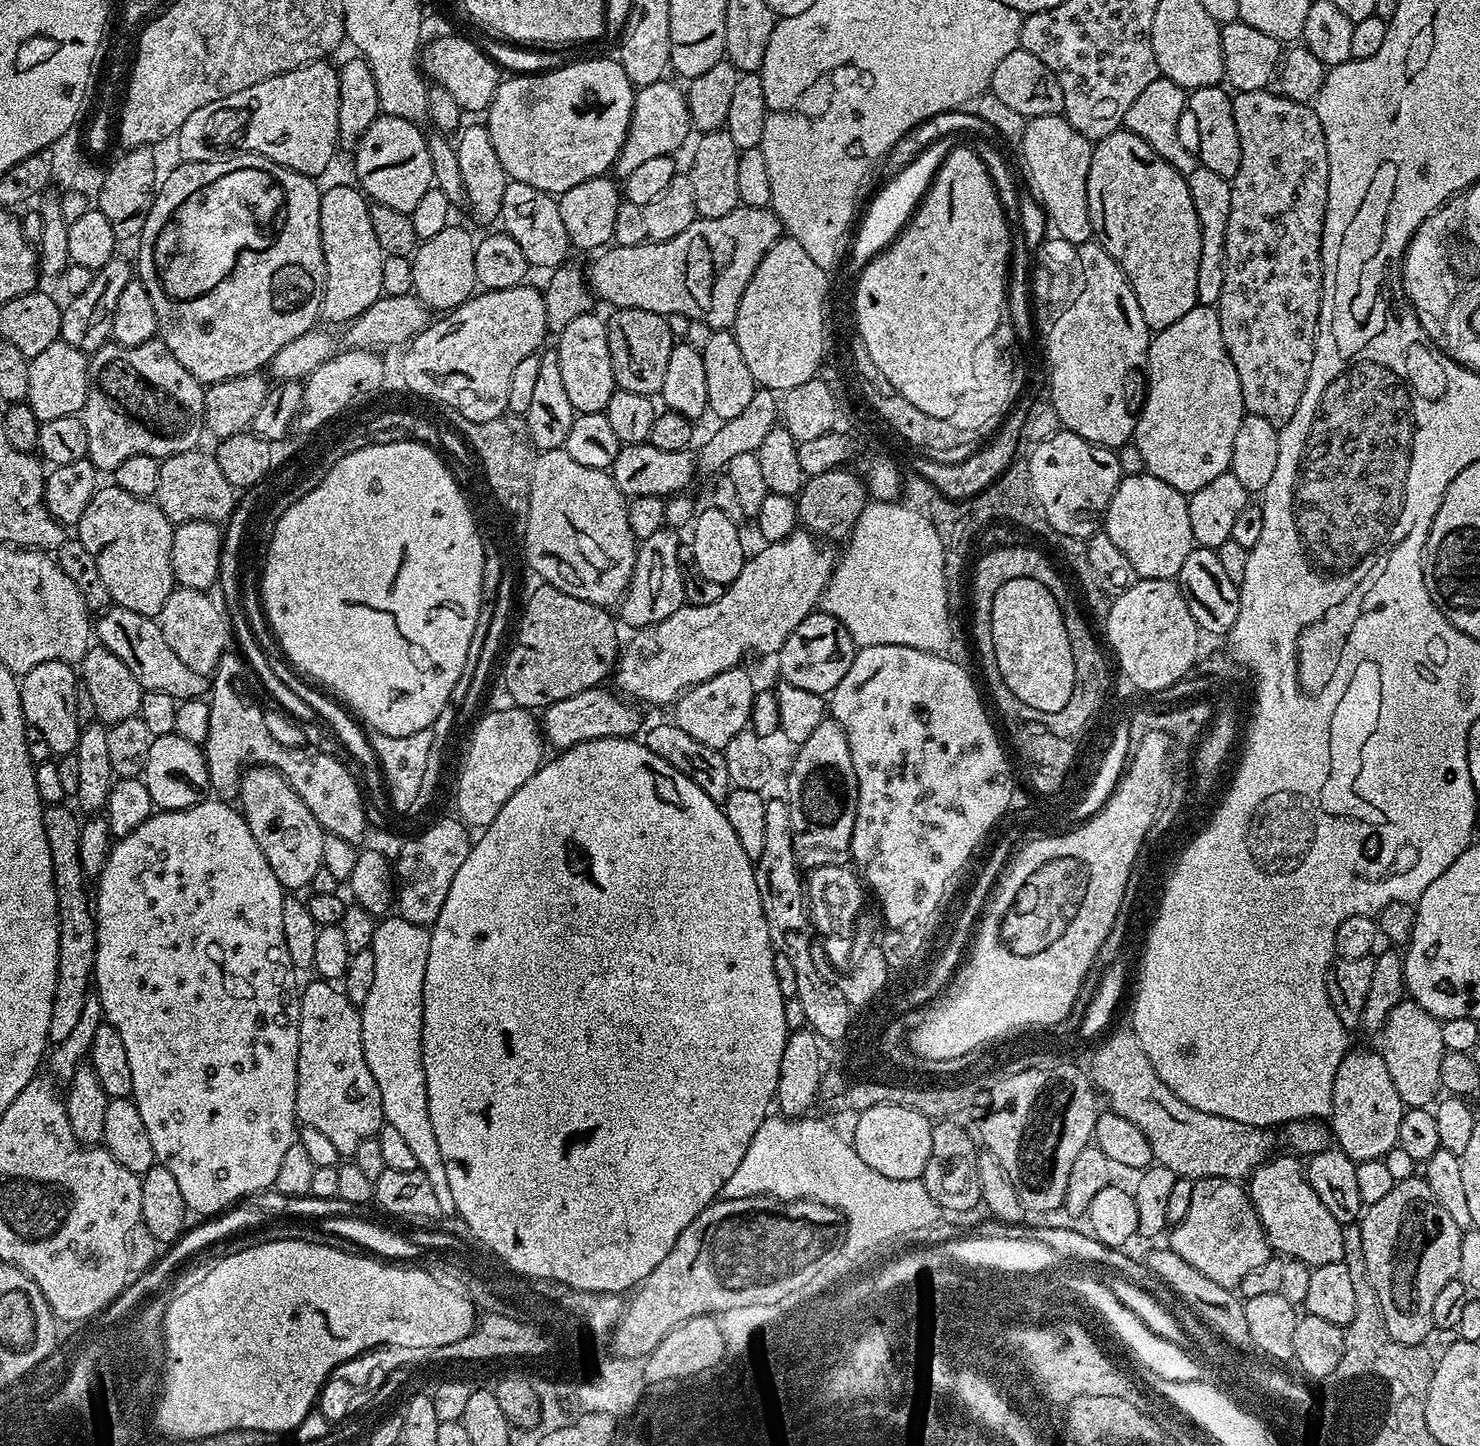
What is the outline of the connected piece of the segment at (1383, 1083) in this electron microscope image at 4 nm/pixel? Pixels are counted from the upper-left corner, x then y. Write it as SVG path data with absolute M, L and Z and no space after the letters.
M1379 1051L1345 1052L1338 1072L1334 1074L1330 1136L1335 1147L1351 1160L1379 1160L1397 1147L1398 1126L1402 1124L1406 1106L1394 1090L1394 1078L1386 1070L1386 1062Z

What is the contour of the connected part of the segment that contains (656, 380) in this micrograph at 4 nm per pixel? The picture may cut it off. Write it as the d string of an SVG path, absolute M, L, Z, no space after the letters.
M617 308L607 317L610 362L614 370L616 387L622 392L633 392L655 397L662 390L666 366L670 363L670 350L674 339L667 319L657 312L641 308Z

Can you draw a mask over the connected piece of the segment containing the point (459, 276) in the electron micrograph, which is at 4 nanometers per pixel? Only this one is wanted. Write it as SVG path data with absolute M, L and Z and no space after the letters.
M456 222L434 234L434 238L423 241L411 257L414 270L412 292L429 309L443 314L465 304L477 291L478 285L474 274L474 250L476 240Z

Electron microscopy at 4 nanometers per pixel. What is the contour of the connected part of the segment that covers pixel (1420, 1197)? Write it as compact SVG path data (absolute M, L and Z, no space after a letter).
M1419 1175L1409 1180L1397 1179L1390 1194L1367 1205L1362 1219L1359 1221L1362 1234L1362 1254L1366 1258L1366 1270L1370 1282L1374 1286L1374 1294L1378 1294L1378 1302L1382 1310L1382 1318L1386 1322L1386 1330L1390 1338L1403 1344L1425 1343L1424 1339L1434 1332L1432 1315L1434 1301L1438 1294L1446 1287L1446 1282L1458 1277L1458 1258L1462 1258L1462 1230L1454 1226L1450 1214L1434 1202L1434 1194L1430 1194L1430 1186Z

